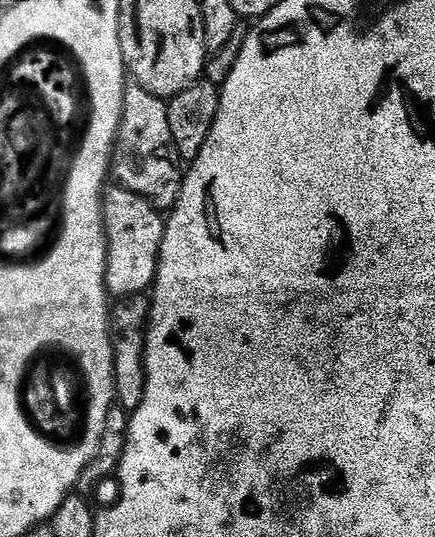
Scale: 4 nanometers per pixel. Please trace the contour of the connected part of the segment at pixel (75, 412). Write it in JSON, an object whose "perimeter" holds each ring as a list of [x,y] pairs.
{"perimeter":[[[44,342],[44,346],[36,346],[36,350],[28,354],[24,370],[20,370],[16,406],[20,406],[20,418],[24,418],[28,430],[32,430],[44,446],[52,446],[52,450],[60,450],[60,454],[72,454],[72,450],[84,446],[84,438],[88,438],[88,425],[92,422],[92,386],[88,386],[88,370],[84,370],[80,354],[76,354],[72,346],[64,346],[64,342]]]}

